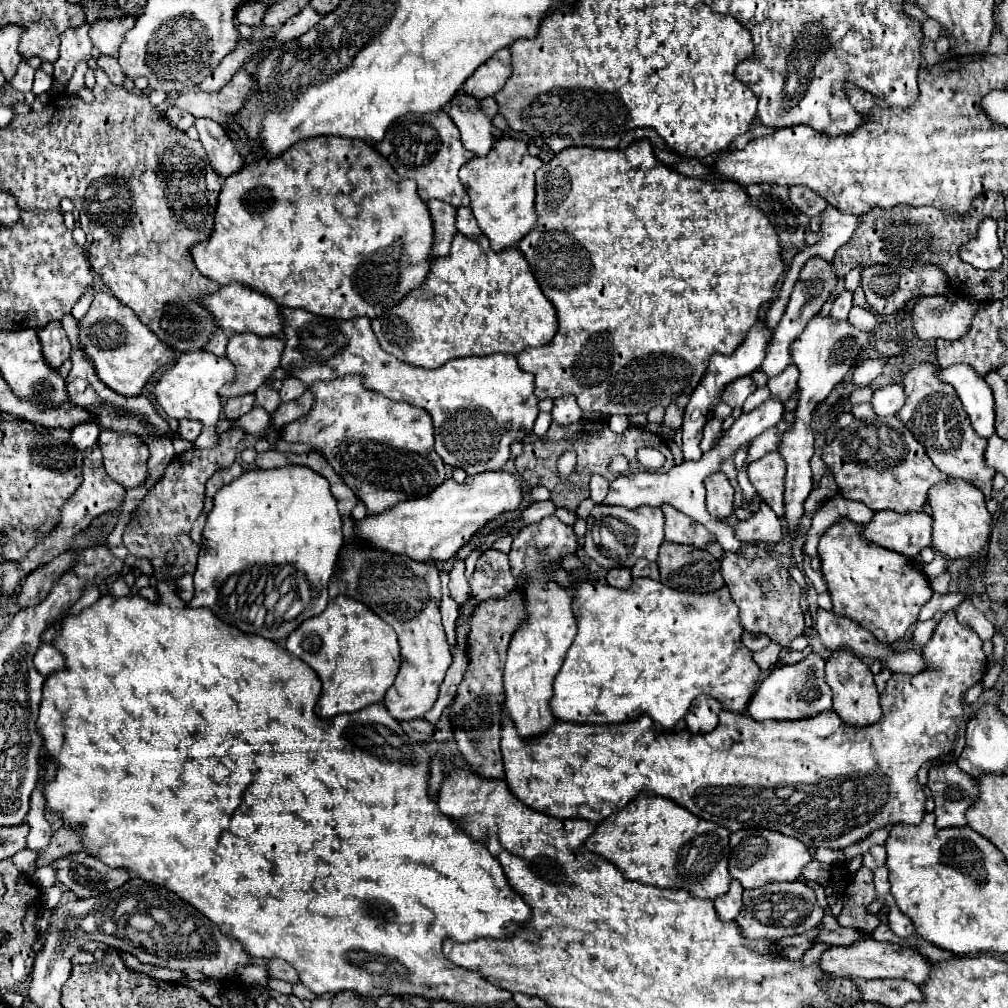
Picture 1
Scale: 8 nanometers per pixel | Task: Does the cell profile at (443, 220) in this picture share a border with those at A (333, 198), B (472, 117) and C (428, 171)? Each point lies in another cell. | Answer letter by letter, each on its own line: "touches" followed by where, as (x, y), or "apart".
A: touches (432, 228)
B: apart
C: touches (443, 202)

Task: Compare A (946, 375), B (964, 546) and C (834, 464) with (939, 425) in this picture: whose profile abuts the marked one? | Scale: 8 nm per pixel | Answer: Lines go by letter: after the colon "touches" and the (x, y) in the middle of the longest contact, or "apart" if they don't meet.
A: touches (961, 404)
B: touches (970, 483)
C: touches (921, 446)

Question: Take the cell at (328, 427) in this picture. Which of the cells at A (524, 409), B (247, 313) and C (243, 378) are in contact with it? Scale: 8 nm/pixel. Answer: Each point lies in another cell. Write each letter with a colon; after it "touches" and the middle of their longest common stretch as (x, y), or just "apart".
A: touches (393, 400)
B: apart
C: apart

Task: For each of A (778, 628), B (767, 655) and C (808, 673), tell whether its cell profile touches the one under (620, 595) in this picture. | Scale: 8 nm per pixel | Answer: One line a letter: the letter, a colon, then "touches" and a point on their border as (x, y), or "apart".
A: touches (735, 605)
B: touches (755, 661)
C: touches (751, 699)

